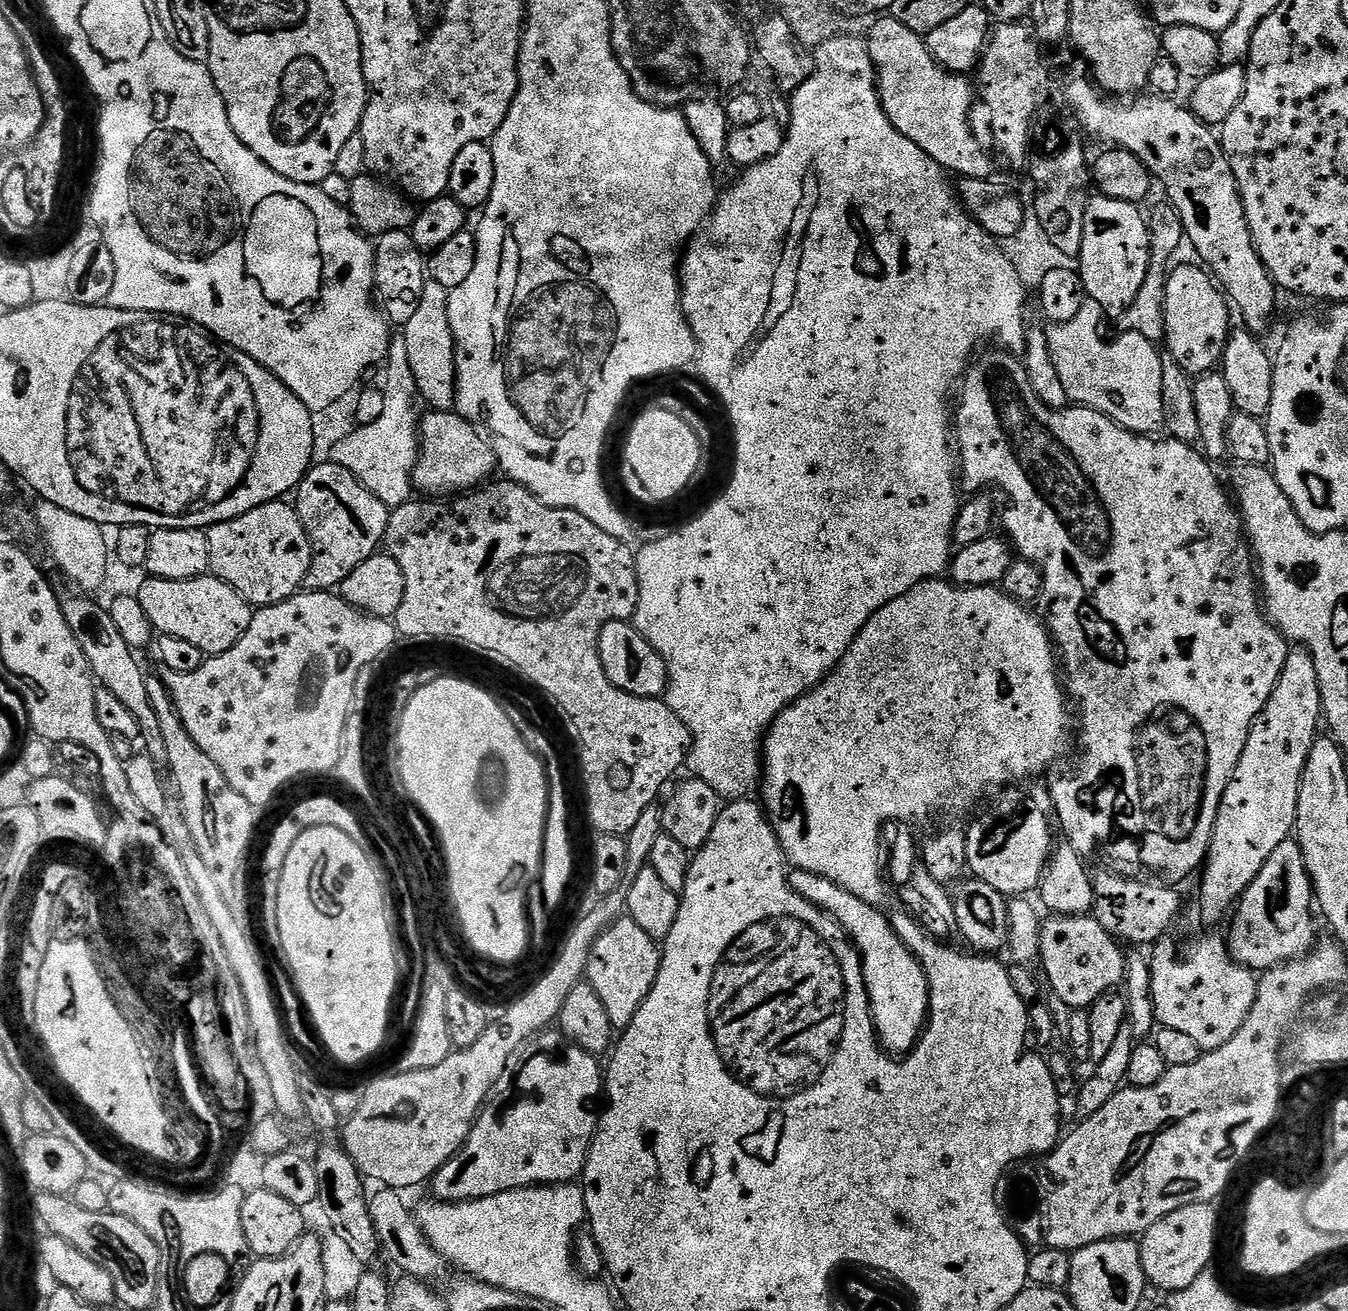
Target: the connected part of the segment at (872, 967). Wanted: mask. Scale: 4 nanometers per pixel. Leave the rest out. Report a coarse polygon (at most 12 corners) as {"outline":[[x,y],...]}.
{"outline":[[792,868],[855,944],[880,1047],[911,1052],[930,981],[877,905]]}

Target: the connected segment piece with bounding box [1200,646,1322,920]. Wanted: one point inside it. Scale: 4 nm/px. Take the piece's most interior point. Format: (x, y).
(1258, 811)

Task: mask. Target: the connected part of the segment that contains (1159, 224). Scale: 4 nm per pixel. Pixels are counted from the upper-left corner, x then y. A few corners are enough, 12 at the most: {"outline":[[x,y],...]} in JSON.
{"outline":[[1171,203],[1150,212],[1146,282],[1118,317],[1124,332],[1164,339],[1172,259],[1185,243]]}

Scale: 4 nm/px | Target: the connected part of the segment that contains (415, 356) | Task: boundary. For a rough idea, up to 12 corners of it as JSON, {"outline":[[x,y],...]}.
{"outline":[[425,279],[402,325],[419,399],[456,403],[449,289]]}

